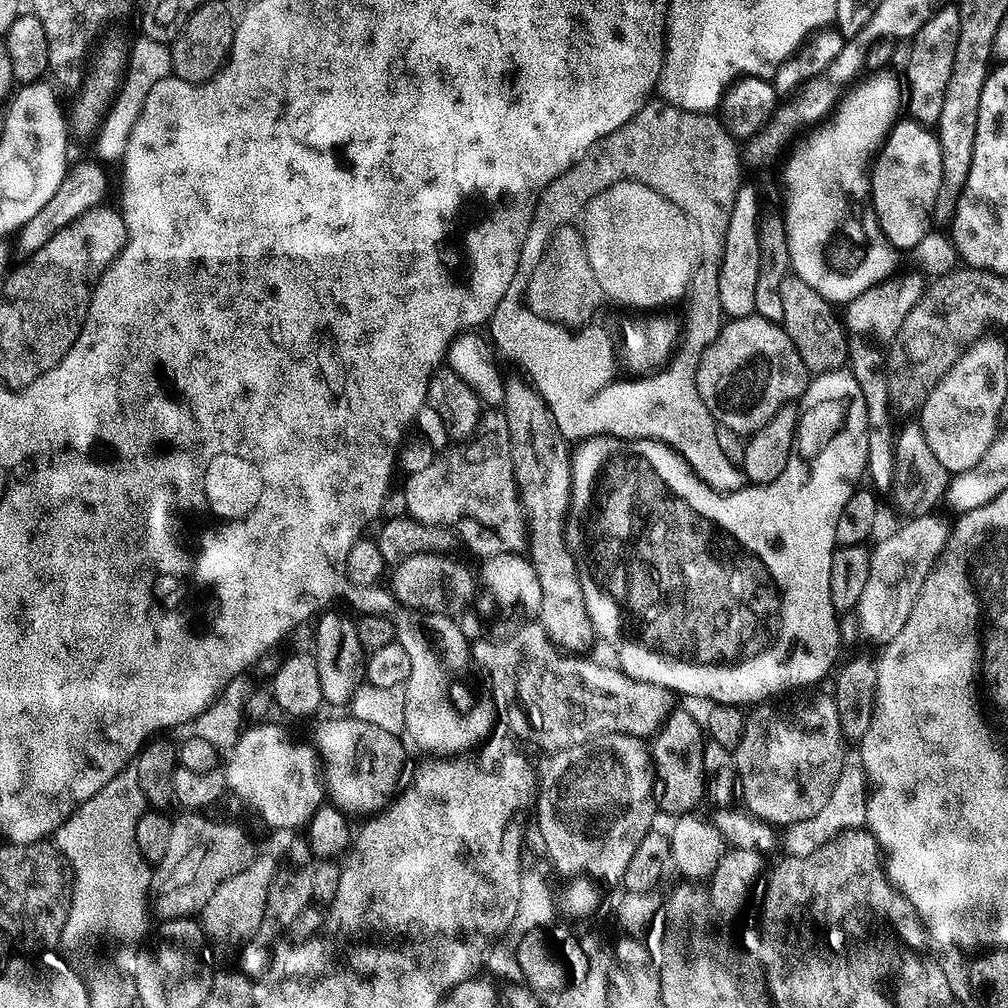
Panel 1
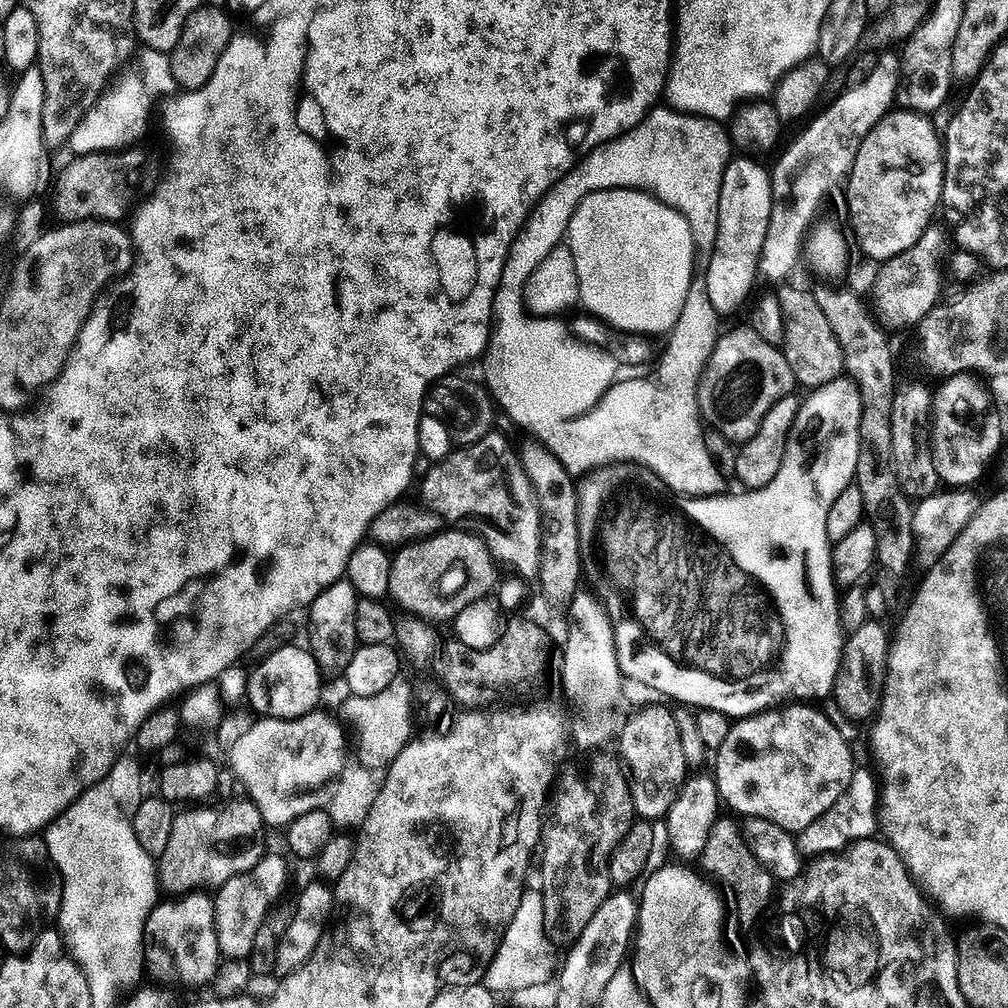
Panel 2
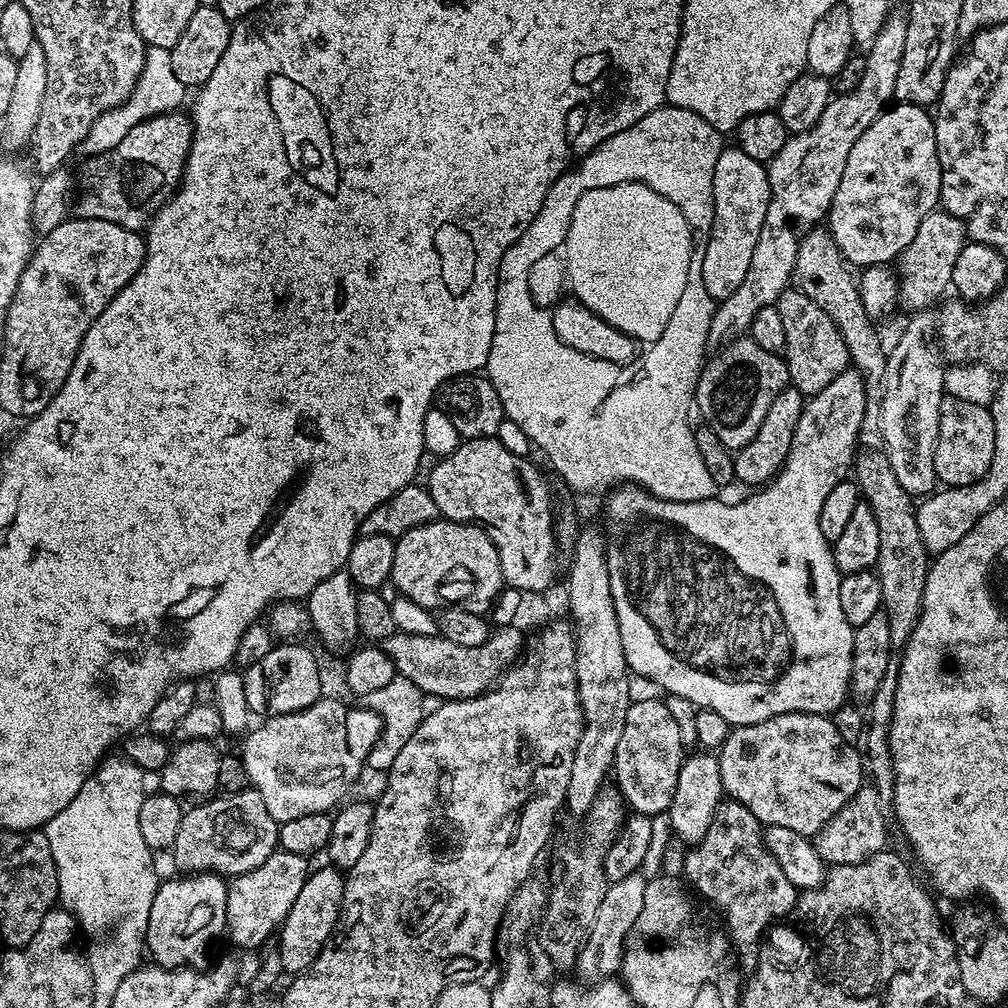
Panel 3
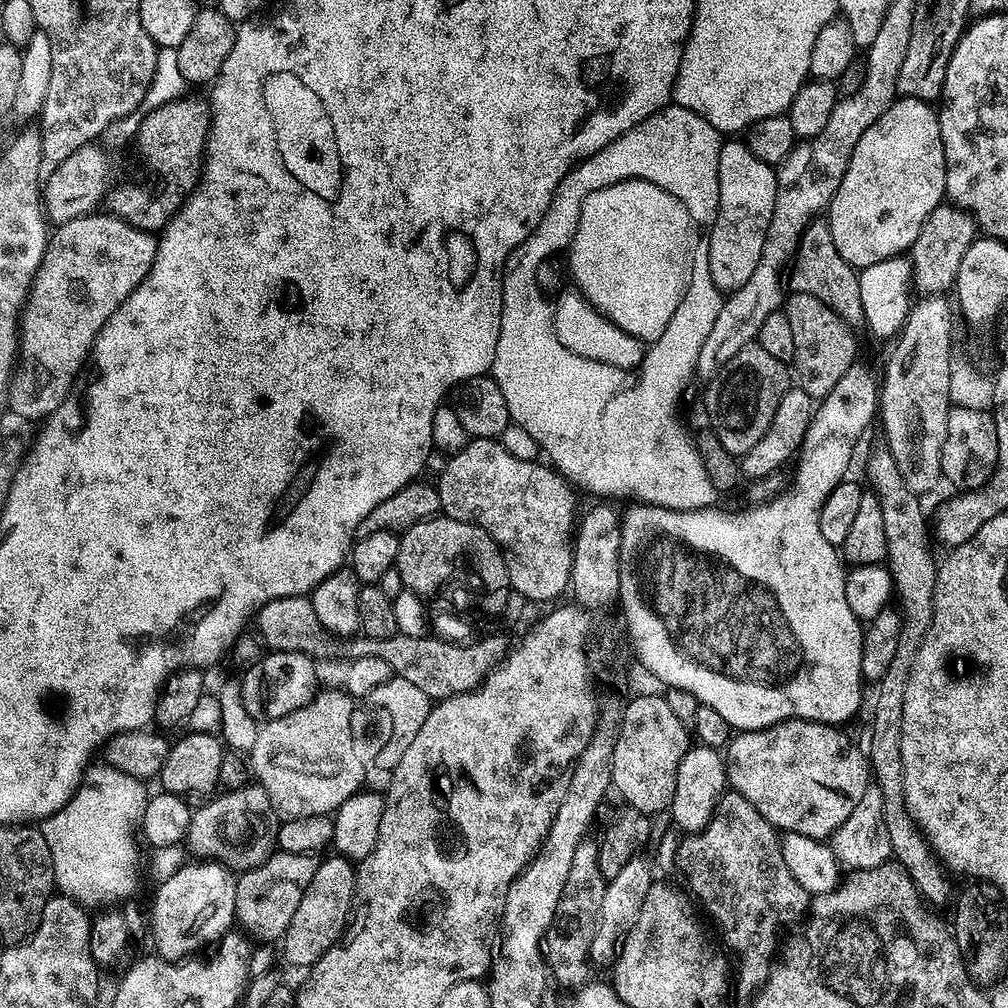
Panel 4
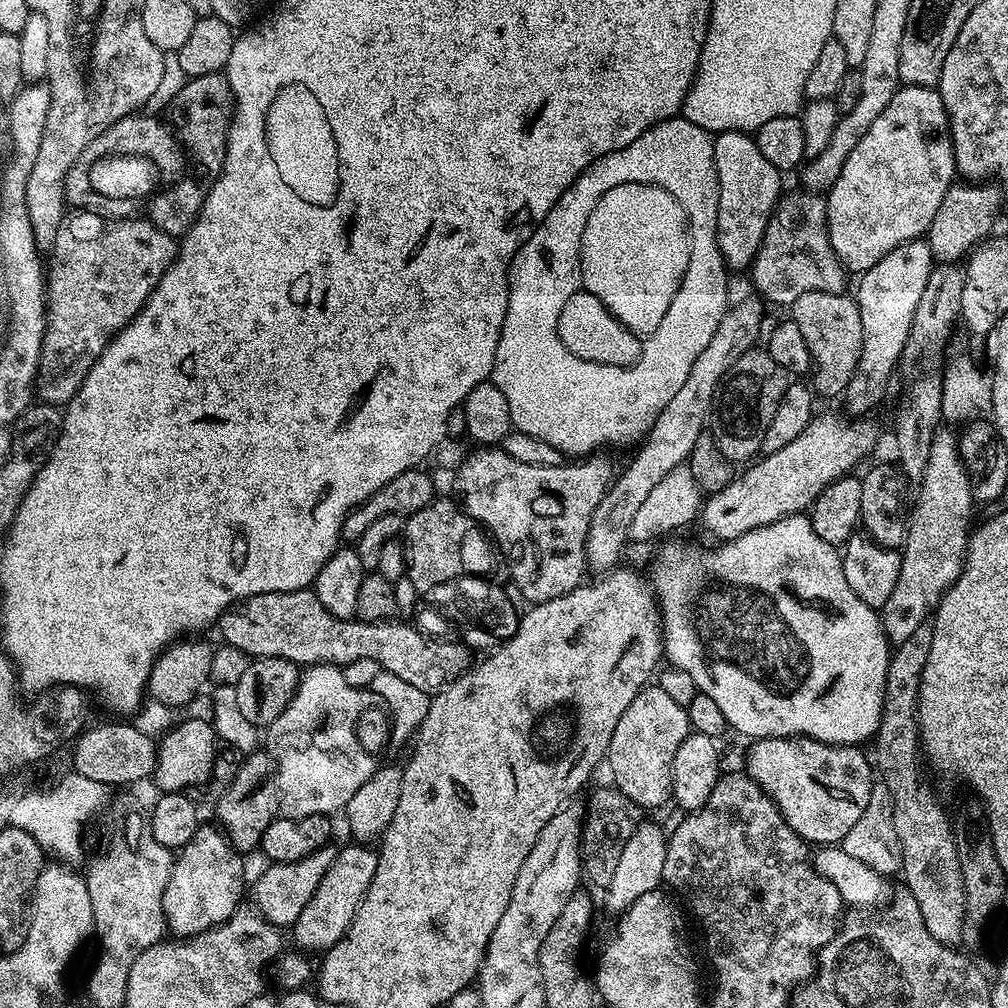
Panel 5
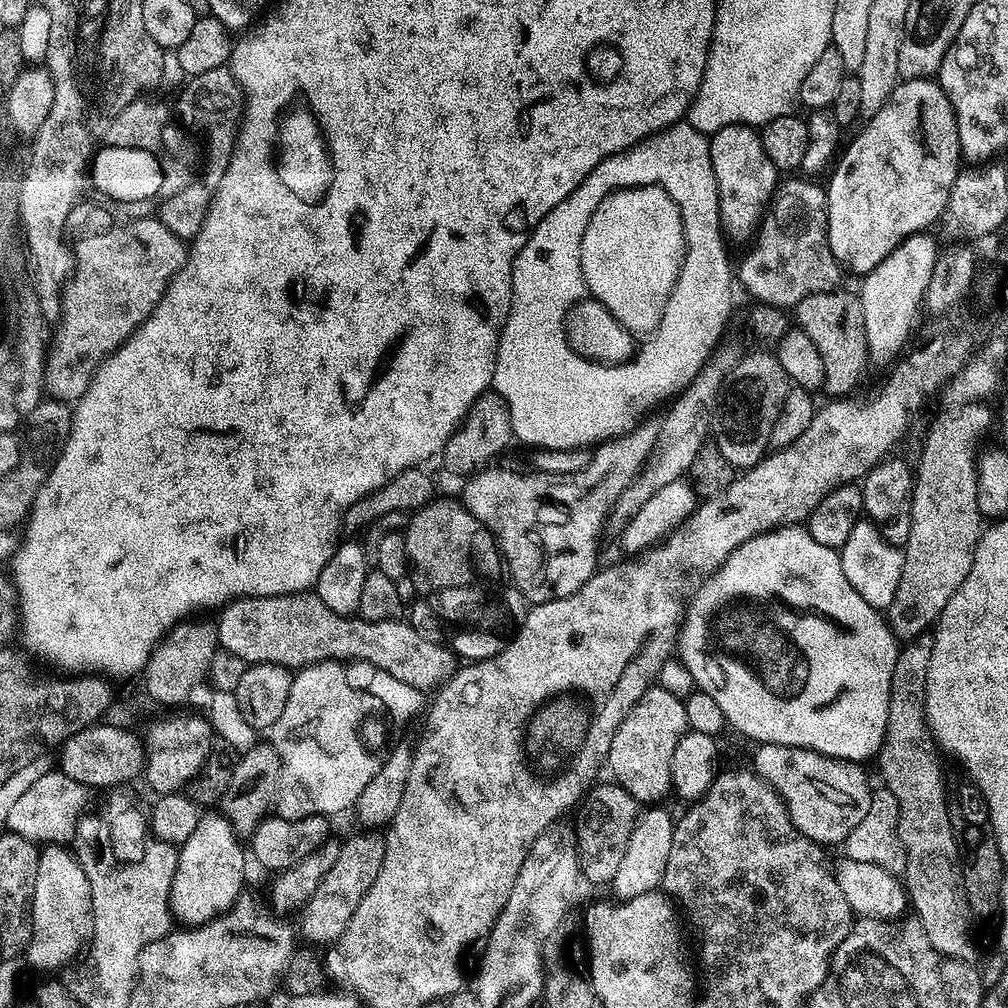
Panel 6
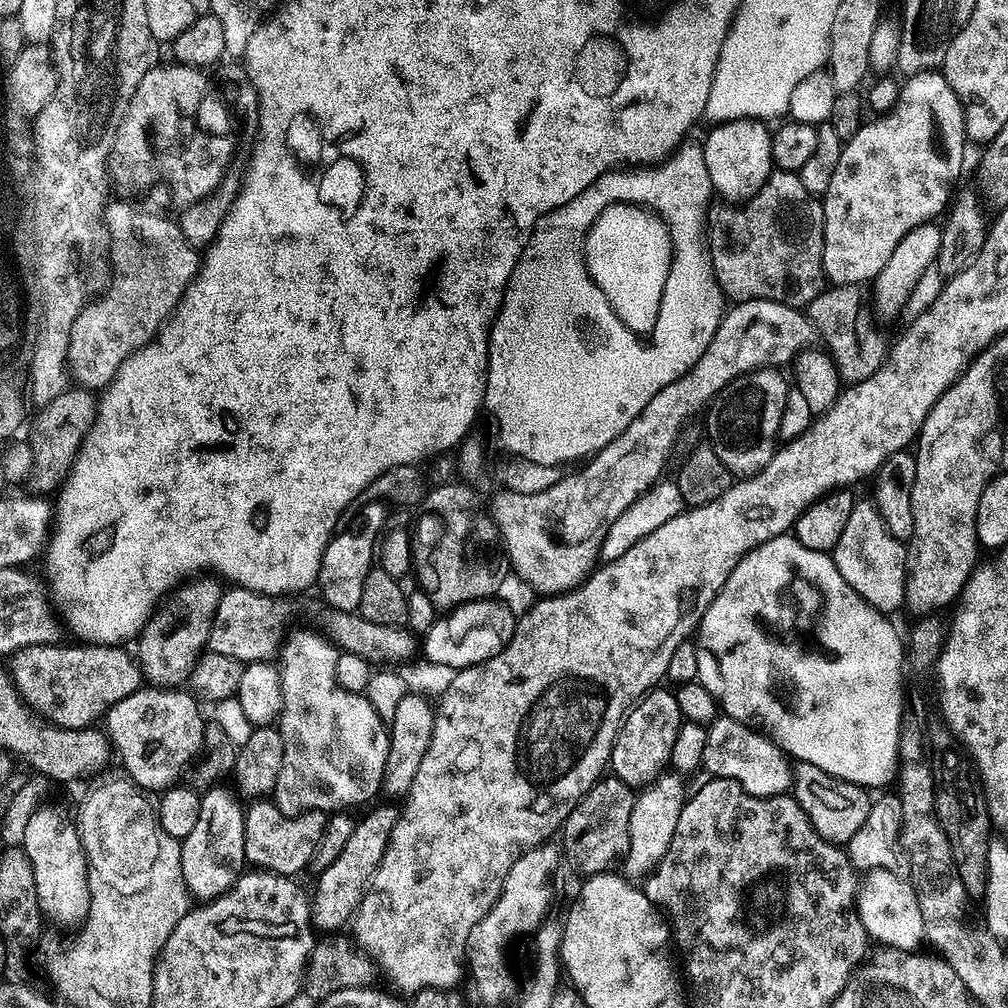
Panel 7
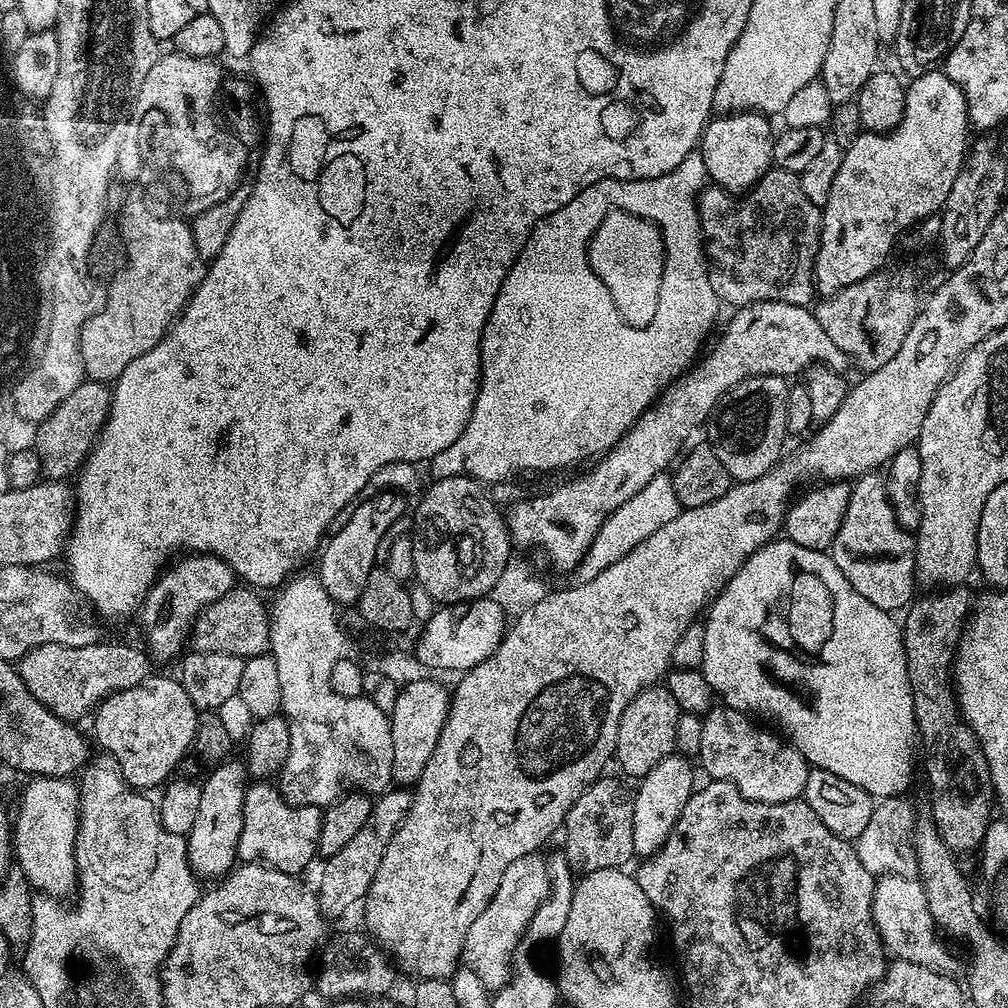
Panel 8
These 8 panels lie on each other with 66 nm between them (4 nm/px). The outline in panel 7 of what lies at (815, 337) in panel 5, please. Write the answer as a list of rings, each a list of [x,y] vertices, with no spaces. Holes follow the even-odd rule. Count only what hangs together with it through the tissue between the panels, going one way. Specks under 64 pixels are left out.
[[[855,284],[828,286],[806,306],[806,315],[812,321],[815,335],[824,339],[823,347],[836,363],[838,374],[845,385],[860,384],[870,378],[874,370],[884,365],[886,355],[886,344],[884,348],[879,330],[872,325],[873,313],[869,305],[868,308],[864,305],[860,292],[861,289]]]

